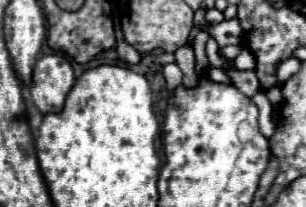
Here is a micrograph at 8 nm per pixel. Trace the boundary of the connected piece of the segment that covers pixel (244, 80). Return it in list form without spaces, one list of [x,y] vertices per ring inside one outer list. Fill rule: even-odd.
[[[231,69],[227,73],[233,81],[233,85],[237,85],[239,91],[243,91],[247,97],[253,97],[257,91],[259,91],[259,79],[253,71],[237,71],[237,69]]]

